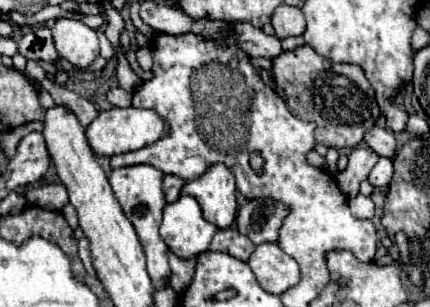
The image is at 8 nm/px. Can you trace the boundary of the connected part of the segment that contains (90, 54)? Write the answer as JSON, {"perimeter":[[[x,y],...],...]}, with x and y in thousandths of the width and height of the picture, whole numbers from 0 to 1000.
{"perimeter":[[[133,62],[123,81],[123,127],[137,179],[188,225],[212,212],[230,179],[226,107],[179,62]]]}

